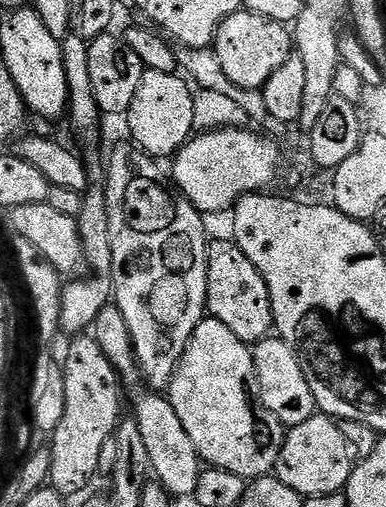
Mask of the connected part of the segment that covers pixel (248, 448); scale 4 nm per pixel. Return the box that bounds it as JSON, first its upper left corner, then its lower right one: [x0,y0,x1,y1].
[166,317,286,481]

